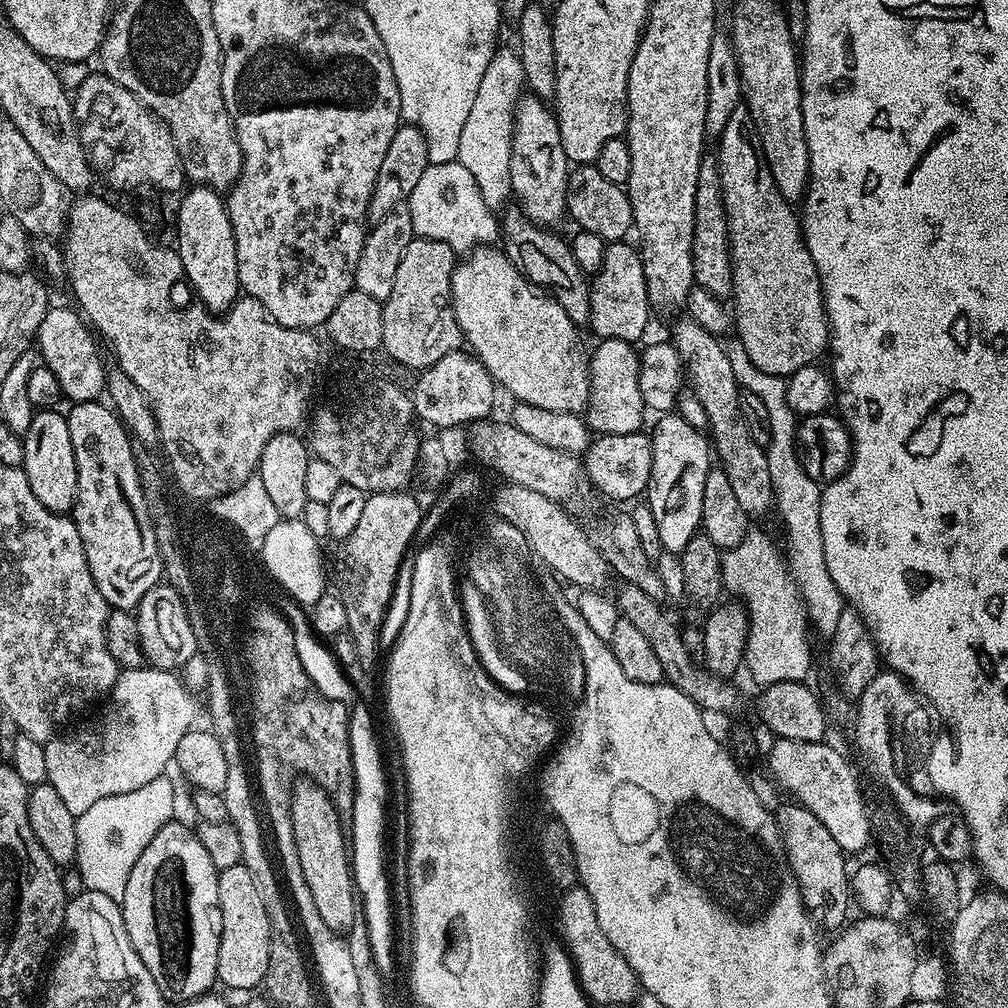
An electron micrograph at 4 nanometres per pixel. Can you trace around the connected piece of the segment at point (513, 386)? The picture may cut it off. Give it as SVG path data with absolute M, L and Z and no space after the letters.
M483 246L474 248L457 263L456 269L452 272L452 309L454 310L454 318L460 327L461 337L466 341L467 347L471 349L476 359L482 362L482 366L486 366L486 370L492 375L497 385L503 391L505 388L513 396L511 398L513 401L529 404L530 406L542 406L542 410L562 410L563 412L577 414L583 413L587 409L590 395L590 356L587 351L584 353L584 348L580 345L579 338L576 337L578 325L570 318L570 314L566 314L566 310L562 310L562 306L558 306L556 300L528 281L512 265L512 261L504 255L499 247Z

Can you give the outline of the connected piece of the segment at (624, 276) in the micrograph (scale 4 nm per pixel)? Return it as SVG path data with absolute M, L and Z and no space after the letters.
M612 242L604 249L604 267L590 280L588 294L590 314L588 324L597 332L597 337L609 340L618 338L627 344L635 345L648 328L648 291L646 274L640 261L640 253L628 242Z

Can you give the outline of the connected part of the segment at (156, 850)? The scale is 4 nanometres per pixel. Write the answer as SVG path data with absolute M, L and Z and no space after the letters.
M176 823L161 826L150 846L142 850L142 858L138 858L134 870L130 870L130 882L126 882L122 901L126 934L130 934L130 942L138 958L142 958L142 966L150 970L150 978L158 982L158 990L168 1002L203 996L211 984L217 983L222 930L218 906L220 873L214 862L210 862L206 846L198 842L195 831Z

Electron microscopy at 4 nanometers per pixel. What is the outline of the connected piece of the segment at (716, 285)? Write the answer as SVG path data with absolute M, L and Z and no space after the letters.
M705 154L698 170L698 194L694 194L694 242L692 243L695 287L704 288L721 298L732 295L732 253L728 250L728 219L724 209L724 195L720 185L720 166L717 157Z

